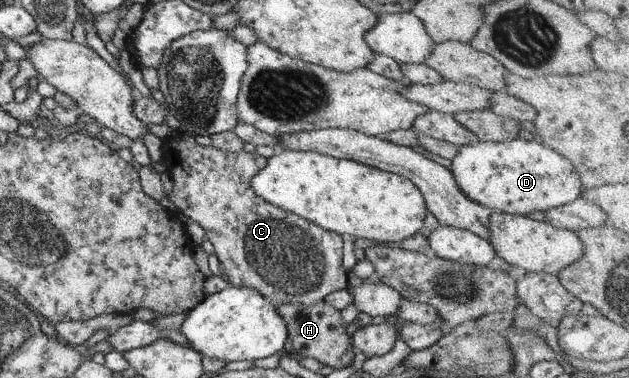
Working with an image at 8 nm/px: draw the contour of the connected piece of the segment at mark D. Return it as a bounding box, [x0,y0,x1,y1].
[448,137,583,216]

